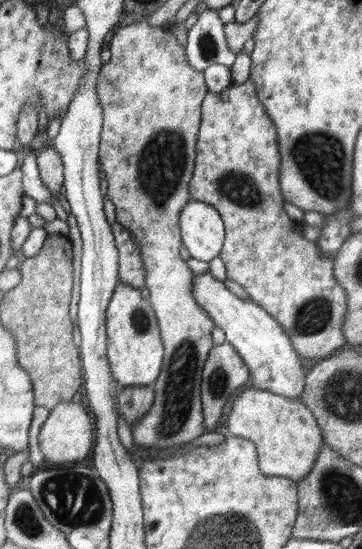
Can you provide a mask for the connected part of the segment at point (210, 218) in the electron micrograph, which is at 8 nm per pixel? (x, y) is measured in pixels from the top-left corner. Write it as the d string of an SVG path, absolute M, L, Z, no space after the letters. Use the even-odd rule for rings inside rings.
M191 199L180 212L179 226L181 240L191 257L209 262L220 255L225 225L214 207Z

